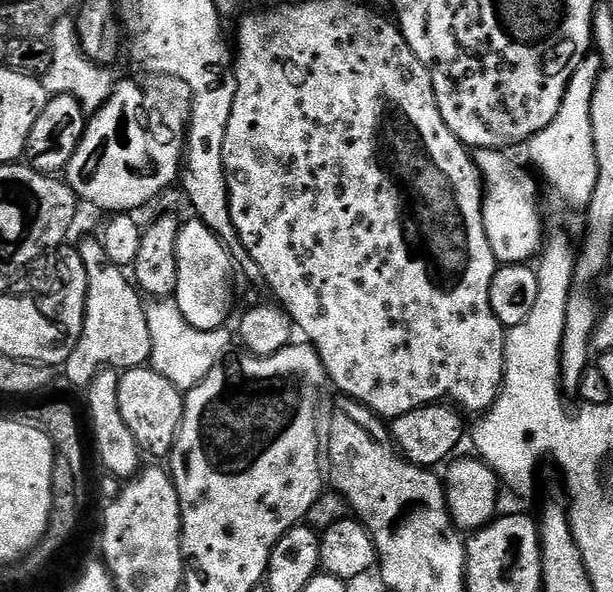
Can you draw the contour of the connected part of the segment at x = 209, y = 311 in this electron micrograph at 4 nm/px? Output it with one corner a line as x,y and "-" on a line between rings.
186,220
175,243
175,259
179,263
179,283
175,300
187,323
203,331
226,328
225,320
233,309
235,266
229,258
229,252
225,250
225,244
202,221

